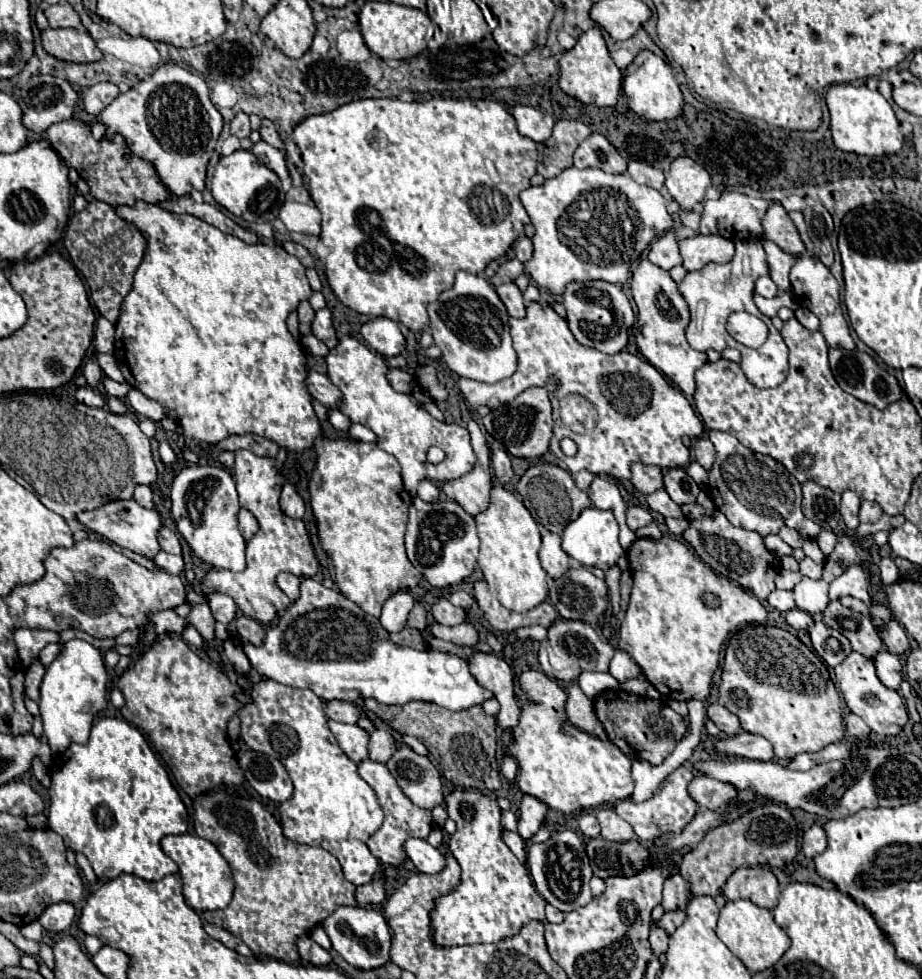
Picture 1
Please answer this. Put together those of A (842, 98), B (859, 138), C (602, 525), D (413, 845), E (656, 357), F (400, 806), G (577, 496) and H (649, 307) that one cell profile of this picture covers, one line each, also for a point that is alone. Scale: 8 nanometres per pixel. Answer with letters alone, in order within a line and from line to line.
A B
C
D
E H
F
G

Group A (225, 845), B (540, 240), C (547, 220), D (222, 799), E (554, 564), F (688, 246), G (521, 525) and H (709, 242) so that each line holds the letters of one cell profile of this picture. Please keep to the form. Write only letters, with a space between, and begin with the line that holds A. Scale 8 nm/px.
A D
B C
E
F H
G

